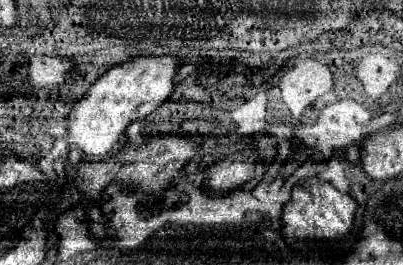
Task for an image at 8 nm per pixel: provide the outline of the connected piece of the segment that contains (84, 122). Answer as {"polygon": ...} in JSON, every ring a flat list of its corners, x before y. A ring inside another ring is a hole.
{"polygon":[[172,54,162,56,140,56,132,58,124,64,118,64,106,70,98,82,90,86,90,90,74,104,68,120,68,147,66,159,82,160,82,158,106,158,118,152,124,128,142,116,152,114,162,102,170,98,174,92,174,76,178,74,178,58]]}

